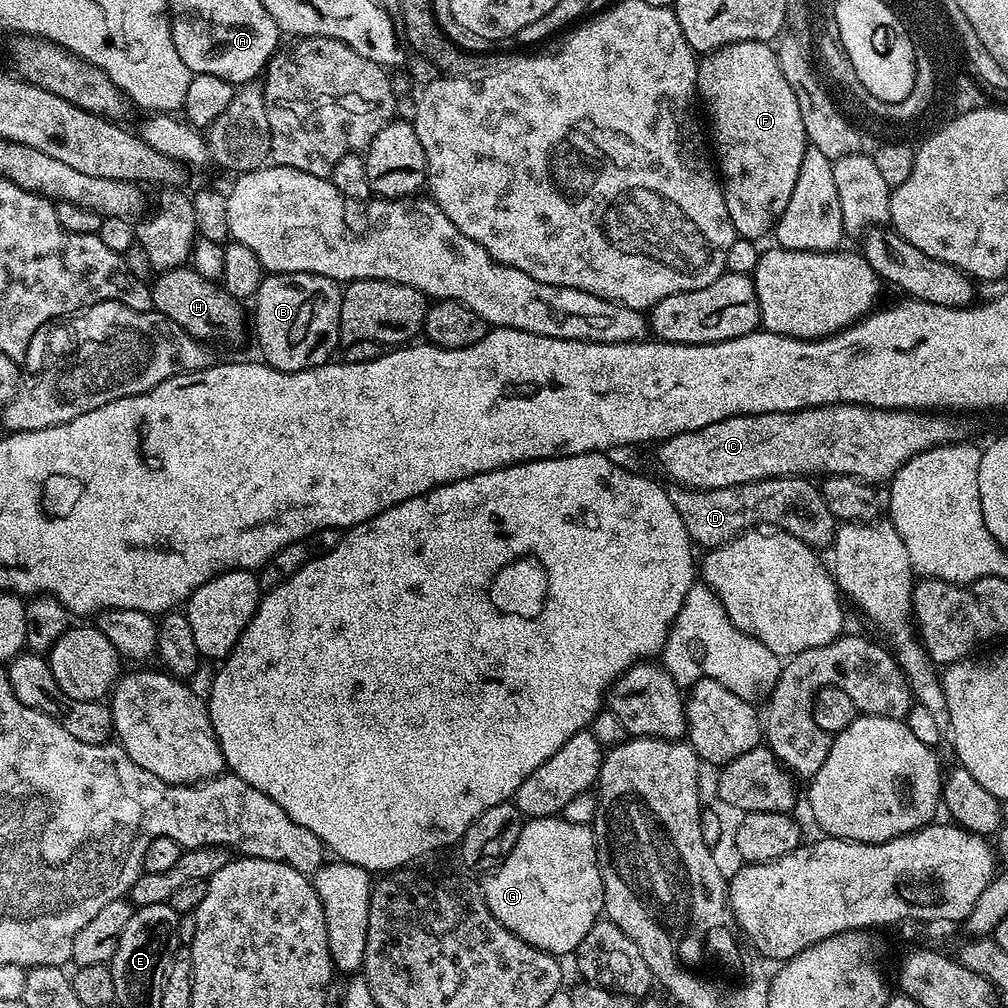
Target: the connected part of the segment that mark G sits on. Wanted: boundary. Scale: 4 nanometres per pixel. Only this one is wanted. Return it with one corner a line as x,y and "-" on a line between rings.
559,815
529,819
522,834
518,834
518,842
514,842
514,850
510,850
500,865
483,877
482,887
490,914
494,914
506,930
522,938
522,942
557,958
564,958
567,952
568,955
575,953
582,938
590,934
604,912
604,887
596,861
596,839
592,829
587,824
566,822

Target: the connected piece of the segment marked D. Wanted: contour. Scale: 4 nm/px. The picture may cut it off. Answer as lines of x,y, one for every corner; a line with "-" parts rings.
775,476
769,480
755,480
749,484
739,484
729,488
690,488
687,486
672,486
668,488
670,502
674,502
674,510
678,510
678,518
682,518
682,526
686,526
688,538
693,545
701,549
711,550
729,544
734,537
761,526
775,526
779,531
789,532
803,544
809,544
817,550
824,550
831,545
836,536
838,521
824,501
823,491
816,488
811,479
802,476

